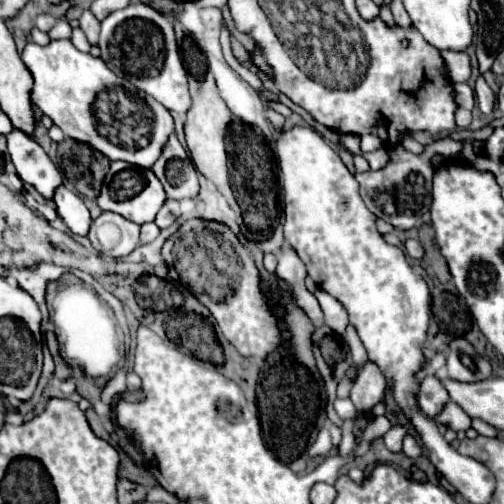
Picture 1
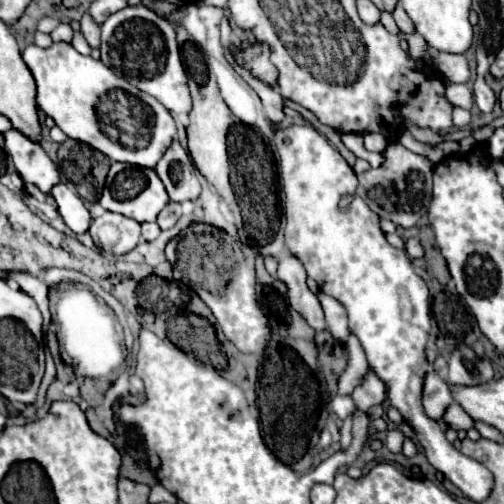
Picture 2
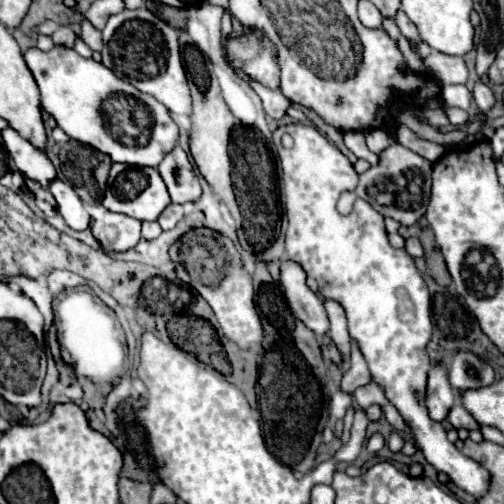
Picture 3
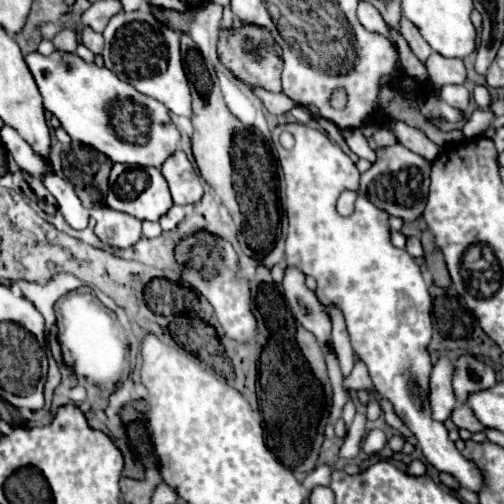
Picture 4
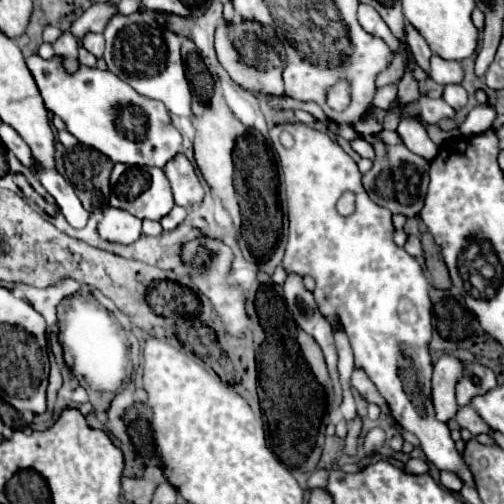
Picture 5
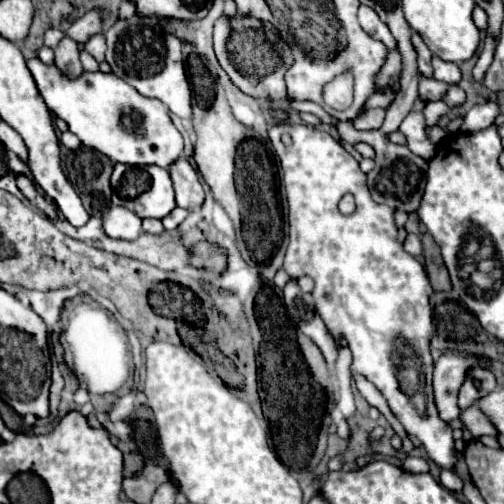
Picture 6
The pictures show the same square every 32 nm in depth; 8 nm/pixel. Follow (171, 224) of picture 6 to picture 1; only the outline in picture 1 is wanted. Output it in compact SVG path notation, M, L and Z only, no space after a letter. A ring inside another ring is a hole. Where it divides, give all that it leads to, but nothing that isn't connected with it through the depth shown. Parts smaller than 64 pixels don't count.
M168 198L168 200L164 202L164 206L160 208L160 212L156 214L154 224L156 224L158 228L168 228L178 216L180 216L180 206L178 206L178 202Z

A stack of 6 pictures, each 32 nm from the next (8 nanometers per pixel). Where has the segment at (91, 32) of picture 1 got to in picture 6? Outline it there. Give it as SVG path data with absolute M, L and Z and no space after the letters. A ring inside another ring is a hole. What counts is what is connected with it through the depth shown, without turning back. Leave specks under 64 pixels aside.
M94 34L84 42L84 50L90 52L98 62L104 60L104 52L106 52L106 40L102 34Z

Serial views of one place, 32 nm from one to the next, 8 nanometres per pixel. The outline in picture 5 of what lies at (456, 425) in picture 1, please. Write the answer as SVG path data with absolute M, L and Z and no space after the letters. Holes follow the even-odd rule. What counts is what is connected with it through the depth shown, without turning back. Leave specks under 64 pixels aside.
M462 406L462 408L458 408L454 420L460 424L460 428L470 430L474 436L476 436L476 434L482 434L482 432L484 432L484 434L490 434L490 432L492 432L492 430L488 428L488 424L484 424L484 422L480 420L480 416L476 416L476 410L474 410L472 406Z

